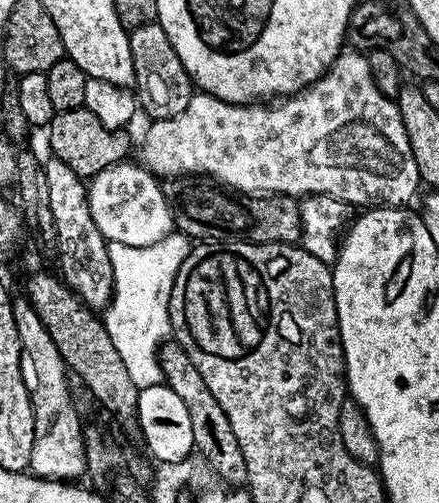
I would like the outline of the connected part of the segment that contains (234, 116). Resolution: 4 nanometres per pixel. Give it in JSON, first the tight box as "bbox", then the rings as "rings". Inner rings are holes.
{"bbox":[140,52,420,208],"rings":[[[343,52],[339,54],[337,60],[330,65],[330,69],[317,78],[314,83],[307,86],[305,90],[301,90],[298,94],[291,94],[281,100],[275,101],[273,104],[247,104],[245,106],[237,106],[231,102],[220,100],[211,94],[204,94],[201,92],[195,93],[192,100],[188,100],[188,108],[184,108],[184,112],[180,112],[180,116],[172,116],[171,118],[159,118],[149,123],[150,127],[146,130],[146,135],[142,138],[142,158],[140,158],[141,165],[145,166],[151,174],[157,176],[162,180],[169,180],[171,178],[181,178],[183,176],[203,176],[207,174],[207,179],[213,180],[215,183],[221,184],[223,187],[229,188],[231,191],[237,192],[242,196],[265,196],[267,194],[287,194],[289,198],[297,198],[299,200],[306,197],[308,194],[331,194],[336,196],[336,200],[344,200],[350,203],[354,208],[377,208],[379,206],[397,206],[399,208],[405,207],[406,202],[420,187],[420,179],[418,177],[418,169],[416,168],[416,160],[412,156],[412,148],[408,144],[408,132],[404,132],[404,120],[400,120],[400,112],[398,111],[398,103],[393,98],[385,98],[384,95],[376,88],[376,80],[372,80],[372,68],[368,68],[368,60],[366,54],[362,52]]]}

